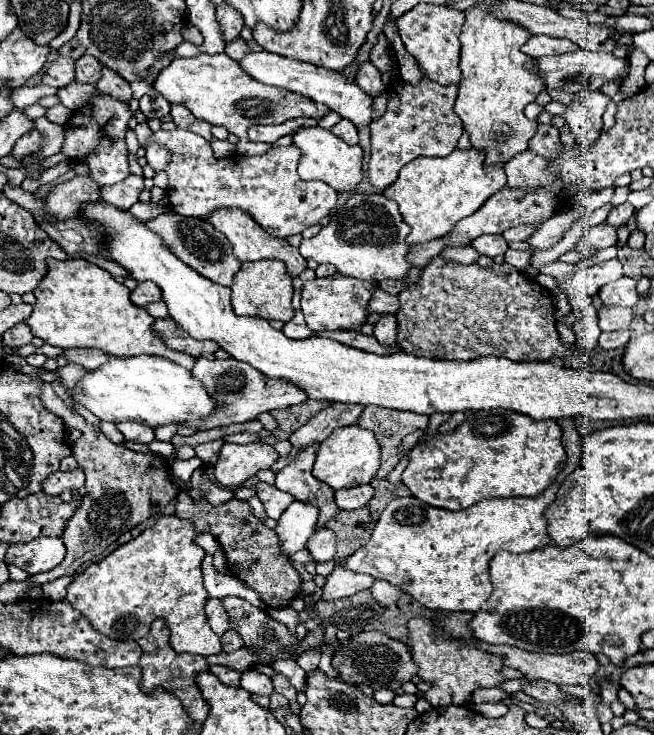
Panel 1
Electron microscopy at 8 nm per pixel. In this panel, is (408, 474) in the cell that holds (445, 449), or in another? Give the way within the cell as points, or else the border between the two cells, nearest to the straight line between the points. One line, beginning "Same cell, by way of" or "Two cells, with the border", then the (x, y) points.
Same cell, by way of (434, 444)

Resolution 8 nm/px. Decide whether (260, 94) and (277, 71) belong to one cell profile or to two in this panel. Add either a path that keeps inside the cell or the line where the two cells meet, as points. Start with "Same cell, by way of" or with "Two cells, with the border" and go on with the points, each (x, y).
Two cells, with the border (239, 62), (242, 70), (245, 70), (246, 74), (251, 75), (253, 79), (265, 85), (294, 91), (296, 94), (304, 95), (307, 98)

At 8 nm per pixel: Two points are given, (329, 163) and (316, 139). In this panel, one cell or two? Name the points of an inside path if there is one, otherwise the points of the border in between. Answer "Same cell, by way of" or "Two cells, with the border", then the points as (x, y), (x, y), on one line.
Same cell, by way of (315, 149)

